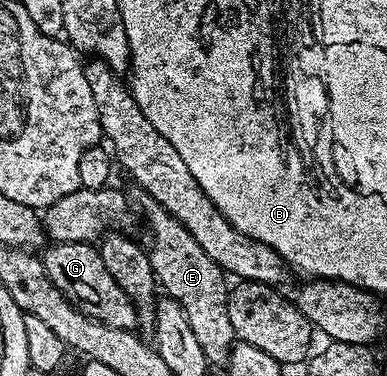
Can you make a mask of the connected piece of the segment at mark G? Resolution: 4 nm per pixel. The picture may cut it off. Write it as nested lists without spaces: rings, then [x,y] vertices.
[[[57,242],[49,246],[49,250],[42,255],[43,268],[47,279],[63,293],[70,302],[78,306],[82,314],[92,318],[94,322],[108,326],[109,328],[119,328],[121,330],[134,331],[137,326],[137,311],[135,305],[129,300],[129,296],[109,276],[109,271],[105,269],[105,264],[101,260],[98,249],[90,242]]]

